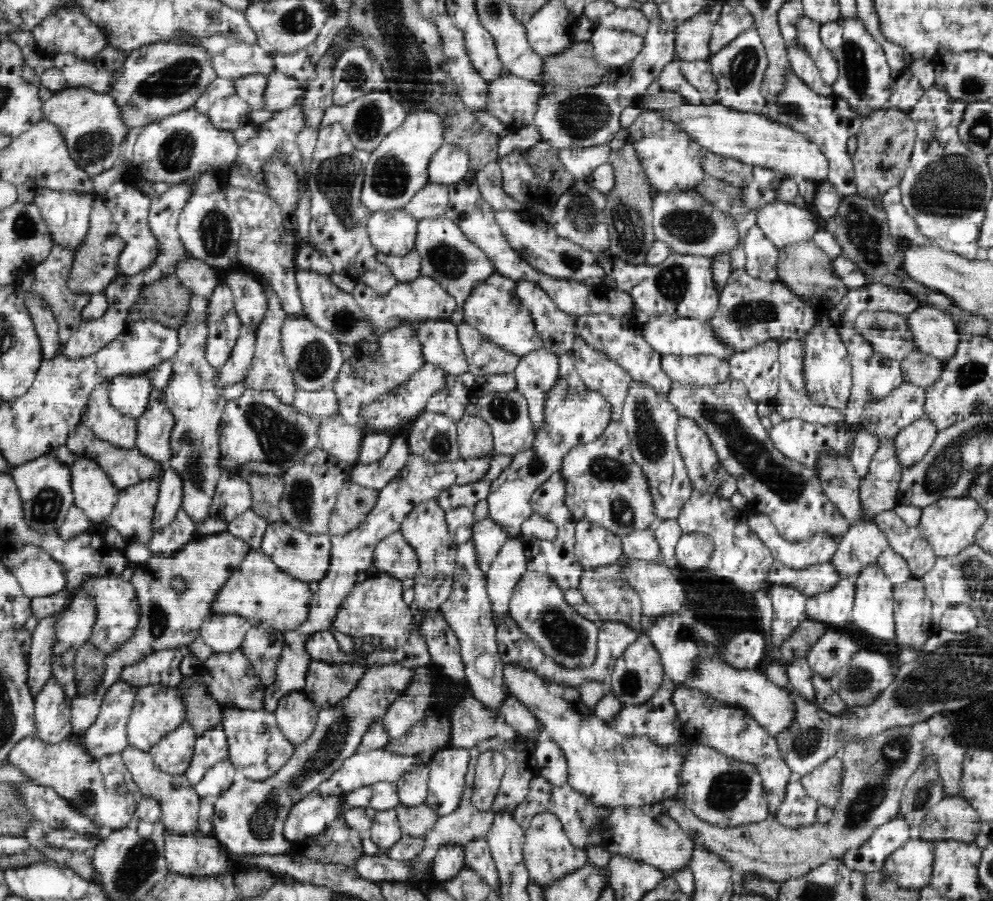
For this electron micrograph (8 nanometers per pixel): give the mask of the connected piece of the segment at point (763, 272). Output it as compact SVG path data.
M752 226L745 239L747 273L764 282L779 282L776 248L760 230Z

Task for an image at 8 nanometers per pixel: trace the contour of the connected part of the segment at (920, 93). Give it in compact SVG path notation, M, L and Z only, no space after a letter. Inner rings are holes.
M902 71L900 76L893 80L891 89L891 100L889 107L898 111L910 114L914 111L914 108L918 105L918 102L923 98L925 90L922 89L922 84L917 77L909 74L909 72Z

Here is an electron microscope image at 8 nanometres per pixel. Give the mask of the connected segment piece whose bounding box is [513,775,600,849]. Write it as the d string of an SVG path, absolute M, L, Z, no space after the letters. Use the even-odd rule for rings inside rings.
M537 775L530 780L528 787L528 794L526 794L524 802L520 802L513 810L516 821L520 826L525 830L530 828L532 820L538 814L548 813L554 815L564 826L564 832L566 832L567 836L573 841L573 844L584 849L588 845L588 838L586 838L585 835L586 828L588 828L594 820L598 820L600 813L594 811L594 809L586 803L586 799L584 799L582 795L574 793L574 790L570 789L568 784L562 789L554 789L544 778Z

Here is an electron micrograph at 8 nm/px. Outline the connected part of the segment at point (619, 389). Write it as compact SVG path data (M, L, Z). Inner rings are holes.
M575 341L572 352L584 383L591 391L598 391L611 405L613 412L621 414L630 388L634 387L632 379L616 363L590 351L580 341Z

